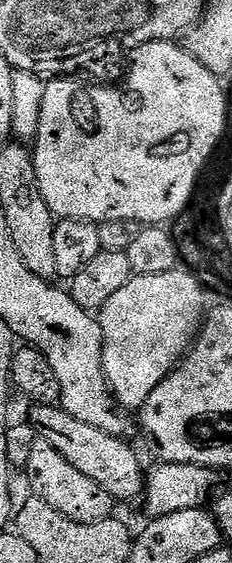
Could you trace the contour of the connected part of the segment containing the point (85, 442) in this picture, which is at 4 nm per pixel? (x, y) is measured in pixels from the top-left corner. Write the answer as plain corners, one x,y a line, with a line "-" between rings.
36,404
29,409
28,422
40,440
48,442
64,458
64,462
72,462
80,474
92,478
115,501
134,500
144,492
144,467
138,456
125,443
123,437
104,434
104,430
96,430
96,426
88,426
88,422
80,422
80,418
72,418
61,406
52,404

